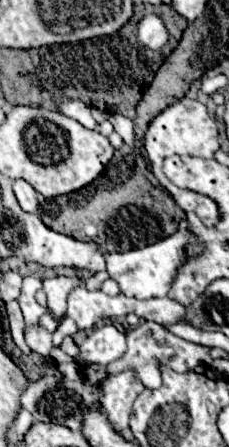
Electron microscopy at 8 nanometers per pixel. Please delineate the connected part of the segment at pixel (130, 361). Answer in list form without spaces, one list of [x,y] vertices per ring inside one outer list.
[[[141,321],[137,327],[127,329],[127,351],[121,359],[107,365],[107,373],[117,375],[121,371],[133,371],[133,373],[137,373],[137,377],[141,379],[141,383],[147,389],[157,389],[157,387],[161,387],[161,371],[159,371],[161,365],[165,365],[177,373],[191,371],[199,365],[209,367],[213,363],[213,357],[209,351],[211,351],[211,347],[185,341],[185,339],[173,335],[171,331],[167,331],[165,327],[161,327],[159,323]]]

